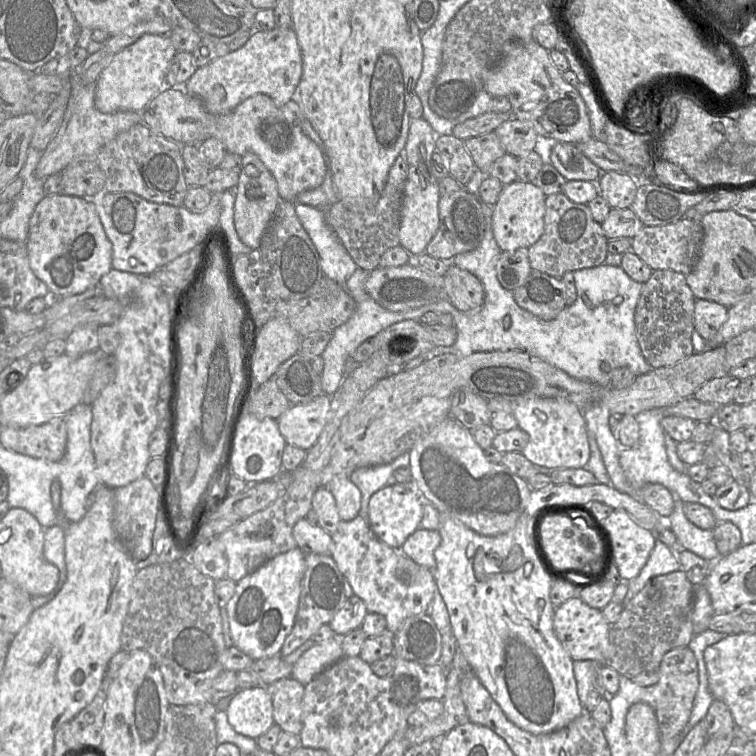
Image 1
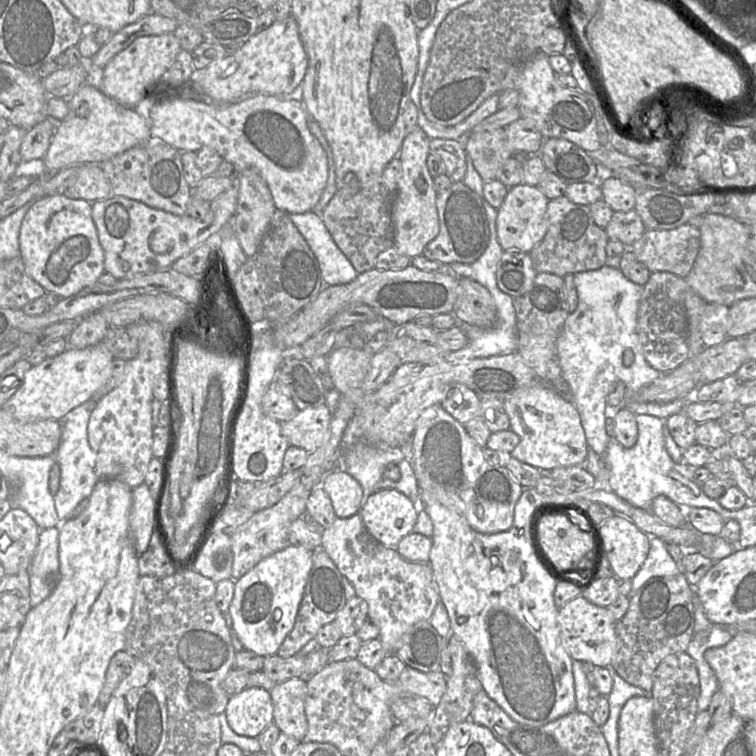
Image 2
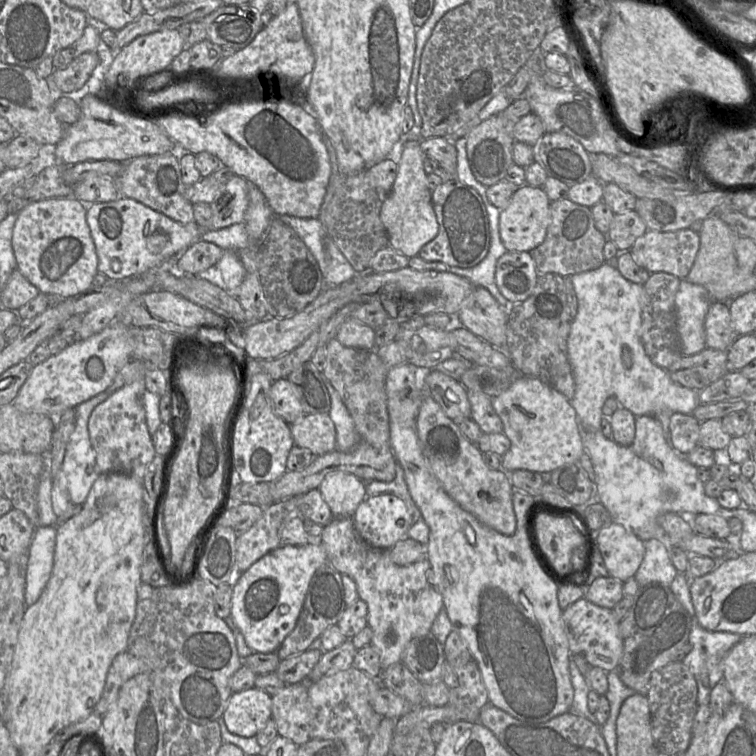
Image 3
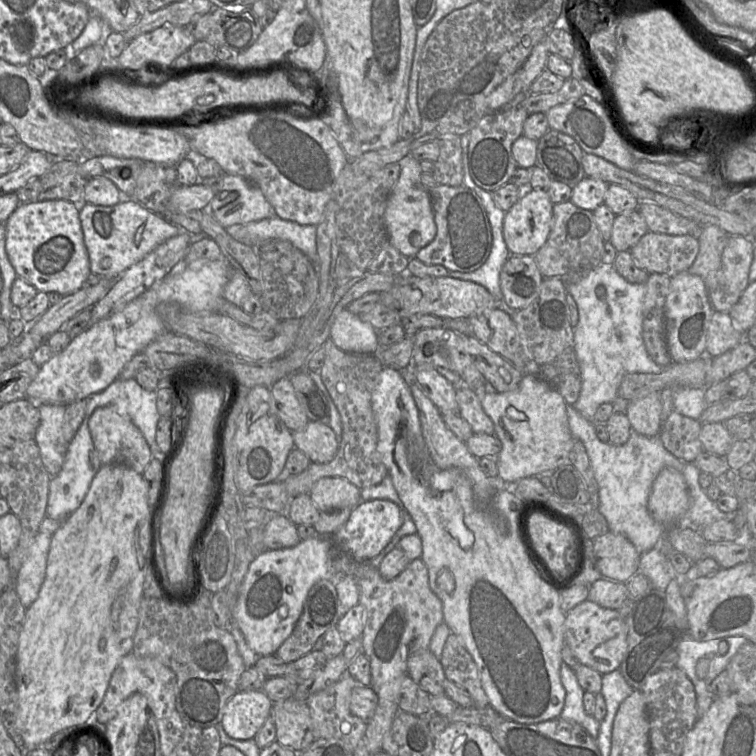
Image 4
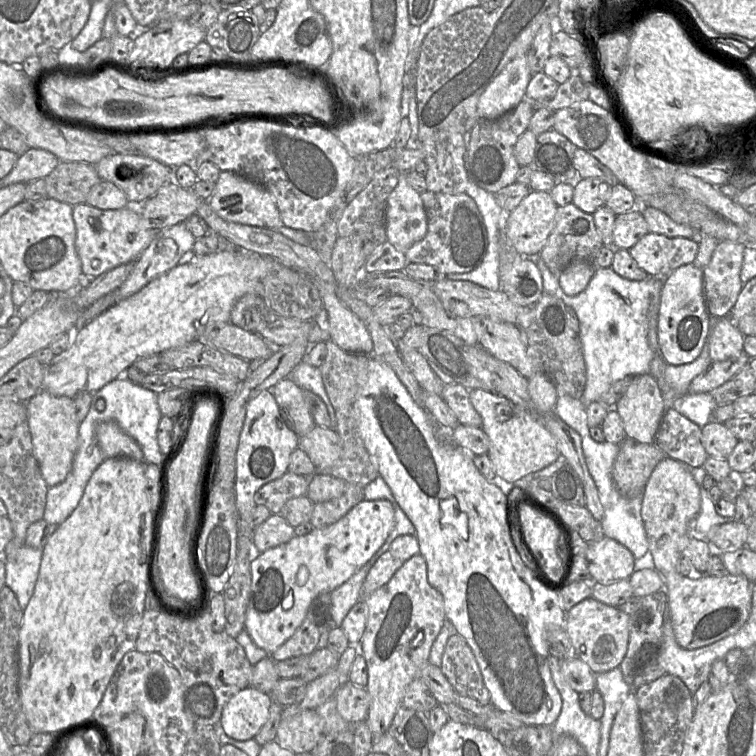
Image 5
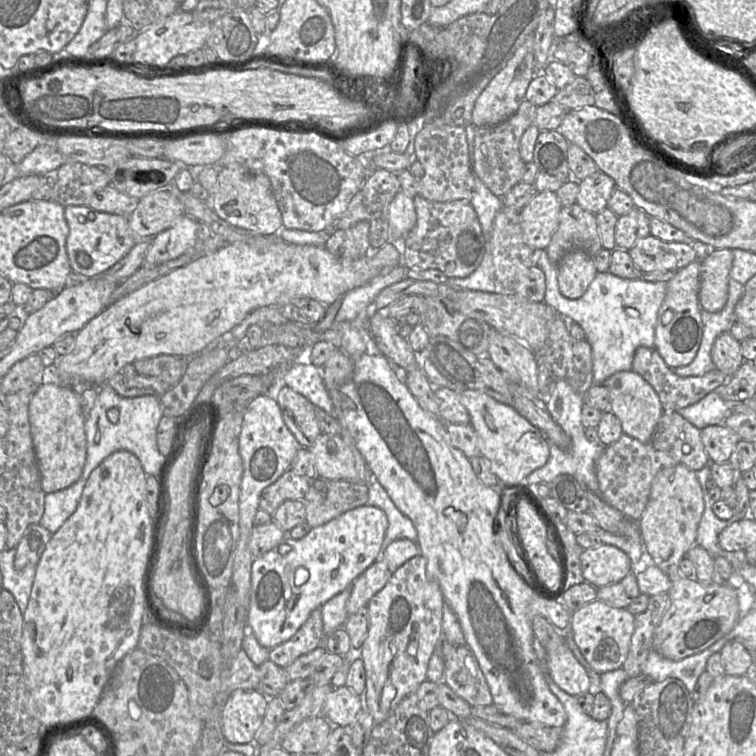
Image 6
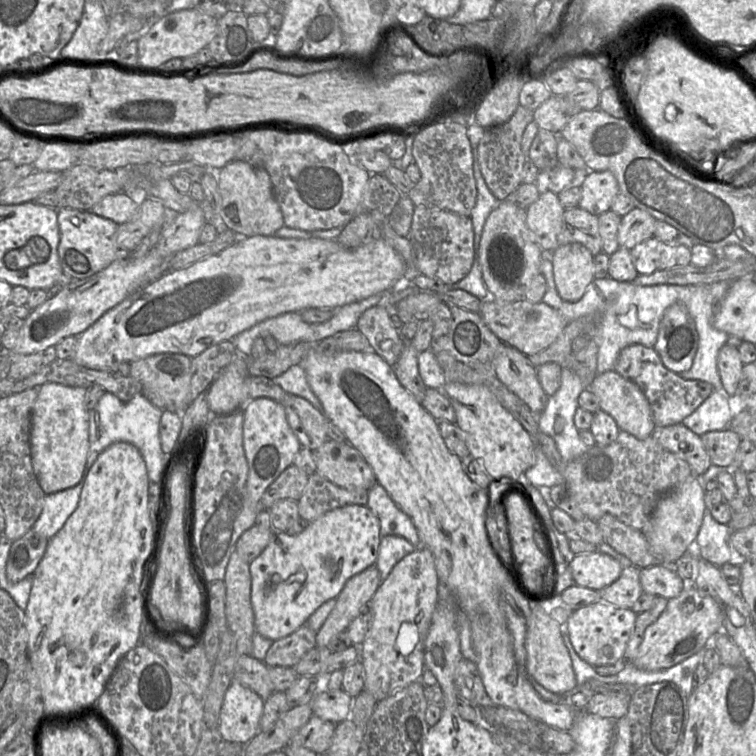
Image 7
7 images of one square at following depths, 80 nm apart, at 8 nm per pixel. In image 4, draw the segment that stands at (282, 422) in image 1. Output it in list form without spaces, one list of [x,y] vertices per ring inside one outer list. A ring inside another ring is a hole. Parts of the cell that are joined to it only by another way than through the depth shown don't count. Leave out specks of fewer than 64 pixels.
[[[309,421],[302,430],[293,432],[293,440],[295,448],[302,451],[311,463],[331,461],[339,446],[333,429],[317,421]]]

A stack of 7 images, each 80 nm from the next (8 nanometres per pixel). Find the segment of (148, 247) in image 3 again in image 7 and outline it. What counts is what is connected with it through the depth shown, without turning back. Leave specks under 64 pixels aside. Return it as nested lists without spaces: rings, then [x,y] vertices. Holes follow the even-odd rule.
[[[61,208],[57,210],[59,244],[57,248],[62,273],[73,279],[88,278],[118,258],[115,234],[119,227],[114,221],[92,213],[90,210]]]

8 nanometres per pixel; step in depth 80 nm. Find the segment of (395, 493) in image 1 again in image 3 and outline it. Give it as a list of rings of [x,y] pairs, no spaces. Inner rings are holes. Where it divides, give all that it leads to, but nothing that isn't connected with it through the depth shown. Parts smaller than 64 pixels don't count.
[[[390,493],[367,496],[352,516],[360,537],[377,549],[391,549],[407,537],[412,518],[406,503]]]

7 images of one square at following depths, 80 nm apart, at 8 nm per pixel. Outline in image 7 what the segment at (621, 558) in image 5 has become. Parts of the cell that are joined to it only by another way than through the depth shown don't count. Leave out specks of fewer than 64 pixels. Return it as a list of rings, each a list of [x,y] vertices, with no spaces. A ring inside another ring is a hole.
[[[598,550],[575,555],[570,568],[574,584],[598,592],[615,582],[623,570],[617,559]]]

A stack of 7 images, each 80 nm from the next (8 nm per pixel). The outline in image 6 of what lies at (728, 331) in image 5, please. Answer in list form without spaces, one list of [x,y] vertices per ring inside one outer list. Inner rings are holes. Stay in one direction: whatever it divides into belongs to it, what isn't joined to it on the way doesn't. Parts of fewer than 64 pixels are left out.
[[[729,332],[716,338],[711,349],[711,358],[714,367],[727,376],[732,376],[744,361],[740,342]]]

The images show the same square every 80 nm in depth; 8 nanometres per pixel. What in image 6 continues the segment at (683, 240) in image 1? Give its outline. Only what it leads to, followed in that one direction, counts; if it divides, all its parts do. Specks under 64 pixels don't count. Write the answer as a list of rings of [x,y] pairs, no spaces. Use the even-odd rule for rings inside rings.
[[[651,234],[637,241],[628,253],[643,274],[677,271],[697,259],[692,246],[665,242]]]

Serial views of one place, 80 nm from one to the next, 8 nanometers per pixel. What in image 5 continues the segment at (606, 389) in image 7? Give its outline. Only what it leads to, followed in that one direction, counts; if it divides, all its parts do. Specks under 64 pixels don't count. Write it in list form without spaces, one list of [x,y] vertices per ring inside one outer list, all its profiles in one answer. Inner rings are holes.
[[[649,374],[634,376],[614,408],[620,415],[626,439],[651,444],[665,412],[665,401]]]

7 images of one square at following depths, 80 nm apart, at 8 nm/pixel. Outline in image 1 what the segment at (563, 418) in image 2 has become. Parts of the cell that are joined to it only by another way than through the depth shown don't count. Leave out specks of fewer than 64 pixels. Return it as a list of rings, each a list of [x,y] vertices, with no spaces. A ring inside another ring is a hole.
[[[527,397],[511,402],[518,428],[529,435],[522,454],[533,464],[554,469],[584,468],[590,457],[587,428],[575,404],[558,398]]]

